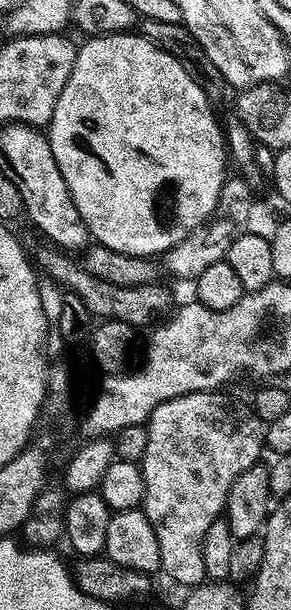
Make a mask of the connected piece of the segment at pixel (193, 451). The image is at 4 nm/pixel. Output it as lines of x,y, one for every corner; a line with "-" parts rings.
193,390
191,393
186,394
185,396
177,396
173,400
165,400
164,402
159,403
159,406
151,413
150,418
147,419
145,425
147,431
149,432
149,444
145,448
145,456
142,460
143,467
143,479
145,480
145,496
143,497
143,505
141,507
144,516
149,520
149,524
153,524
153,532
157,532
157,544
161,544
161,564
159,565
160,571
165,575
168,574
175,582
180,582
183,585
183,588
190,588
192,586
200,586
203,581
207,578
205,572
205,560
203,559
203,541
205,540
205,532
209,532
209,524
213,524
213,520
217,520
221,515
226,511
227,508
227,497
229,496
229,488
233,488
233,480
237,480
237,476
241,476
241,472
245,472
245,468
256,465
260,461
259,458
262,454
265,454
265,443
263,441
263,432
265,429
265,423
255,415
254,409
250,405
247,406
243,402
238,402
235,398
230,398
229,395
223,394
227,392
220,392
219,390

